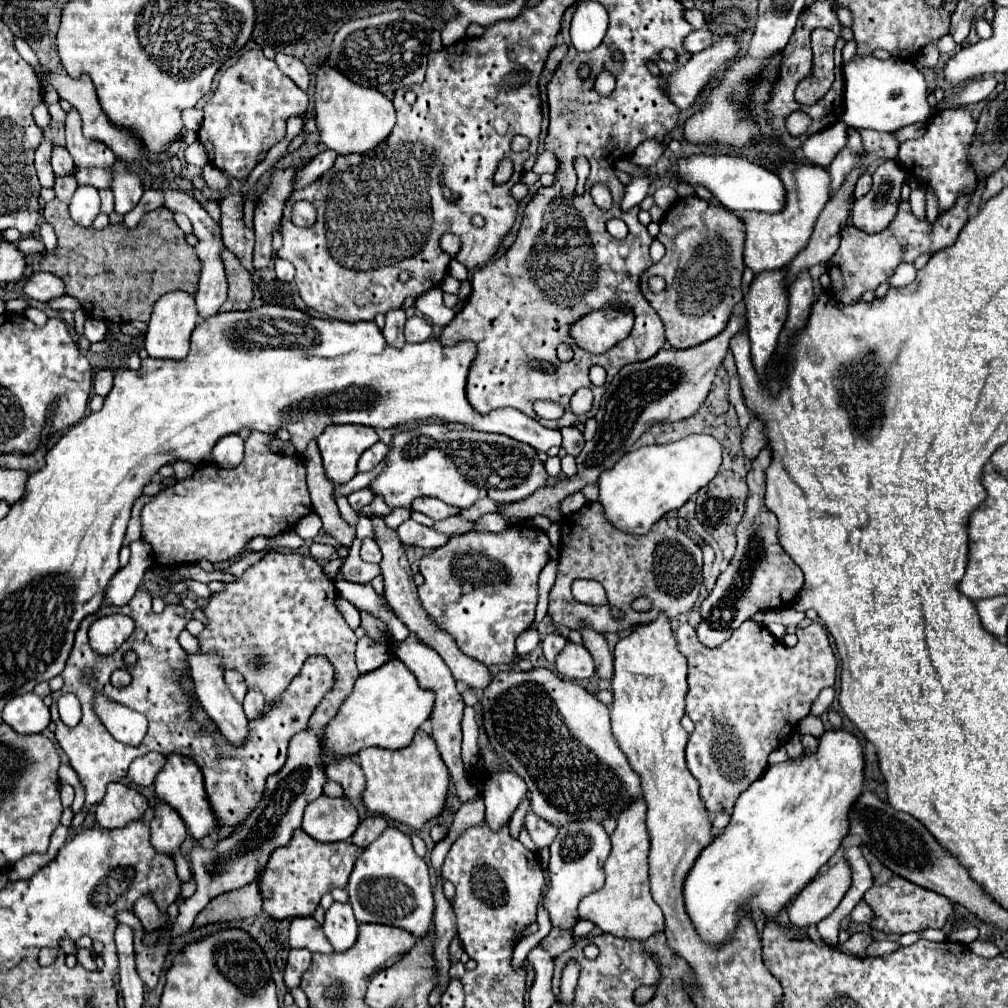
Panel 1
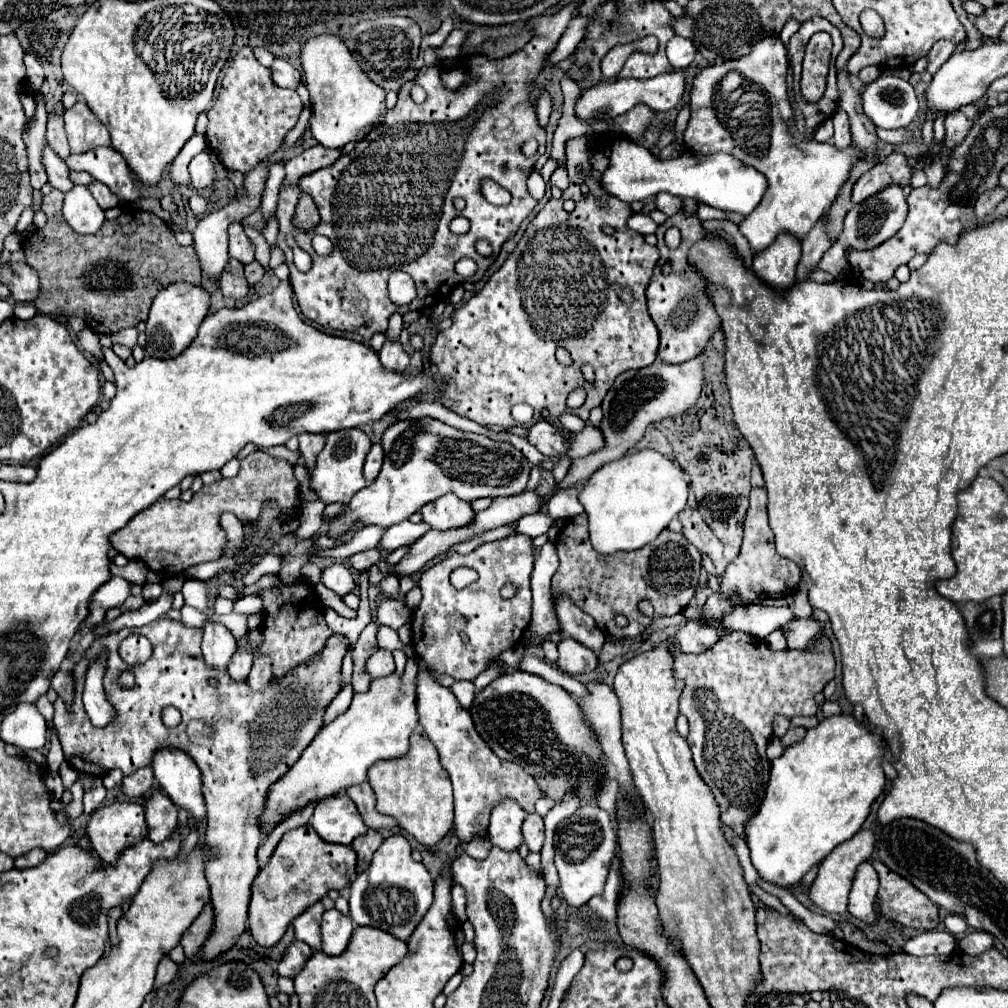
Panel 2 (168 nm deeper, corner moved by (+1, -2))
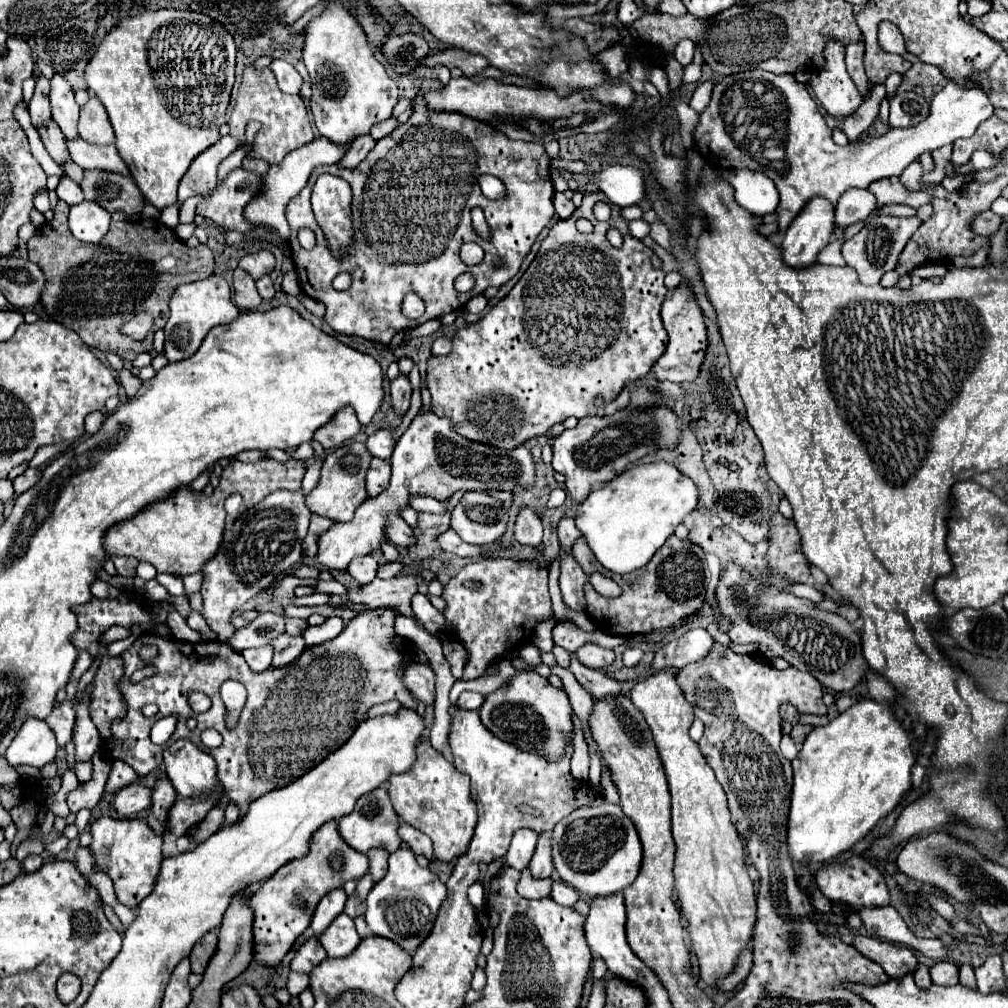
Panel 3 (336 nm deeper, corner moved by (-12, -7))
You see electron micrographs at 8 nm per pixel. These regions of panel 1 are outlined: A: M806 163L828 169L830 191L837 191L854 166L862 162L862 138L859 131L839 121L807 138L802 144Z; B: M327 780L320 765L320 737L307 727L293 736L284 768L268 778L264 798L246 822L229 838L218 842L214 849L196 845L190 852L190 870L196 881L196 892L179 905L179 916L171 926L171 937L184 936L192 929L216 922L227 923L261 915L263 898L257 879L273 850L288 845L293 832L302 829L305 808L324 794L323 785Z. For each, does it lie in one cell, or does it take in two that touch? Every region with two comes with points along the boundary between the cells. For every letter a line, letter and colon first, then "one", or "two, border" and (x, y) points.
A: two, border (848, 127), (846, 129), (846, 141), (829, 163), (828, 168)
B: two, border (256, 880), (237, 889), (218, 894), (194, 918), (192, 928)

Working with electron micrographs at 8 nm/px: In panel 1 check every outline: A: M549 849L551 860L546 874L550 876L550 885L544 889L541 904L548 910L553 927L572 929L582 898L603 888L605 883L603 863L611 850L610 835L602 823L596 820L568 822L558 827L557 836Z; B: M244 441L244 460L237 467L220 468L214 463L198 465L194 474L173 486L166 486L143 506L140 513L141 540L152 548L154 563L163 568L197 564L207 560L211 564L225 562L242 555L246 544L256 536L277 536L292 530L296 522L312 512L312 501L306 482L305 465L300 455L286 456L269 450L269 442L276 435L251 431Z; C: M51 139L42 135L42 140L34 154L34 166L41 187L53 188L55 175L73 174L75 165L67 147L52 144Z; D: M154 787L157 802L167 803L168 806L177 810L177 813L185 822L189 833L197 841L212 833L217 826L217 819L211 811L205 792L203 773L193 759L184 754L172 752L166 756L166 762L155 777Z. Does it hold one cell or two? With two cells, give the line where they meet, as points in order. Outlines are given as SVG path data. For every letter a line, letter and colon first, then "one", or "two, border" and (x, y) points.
A: one
B: one
C: two, border (54, 144), (51, 148), (50, 163), (55, 174)
D: one

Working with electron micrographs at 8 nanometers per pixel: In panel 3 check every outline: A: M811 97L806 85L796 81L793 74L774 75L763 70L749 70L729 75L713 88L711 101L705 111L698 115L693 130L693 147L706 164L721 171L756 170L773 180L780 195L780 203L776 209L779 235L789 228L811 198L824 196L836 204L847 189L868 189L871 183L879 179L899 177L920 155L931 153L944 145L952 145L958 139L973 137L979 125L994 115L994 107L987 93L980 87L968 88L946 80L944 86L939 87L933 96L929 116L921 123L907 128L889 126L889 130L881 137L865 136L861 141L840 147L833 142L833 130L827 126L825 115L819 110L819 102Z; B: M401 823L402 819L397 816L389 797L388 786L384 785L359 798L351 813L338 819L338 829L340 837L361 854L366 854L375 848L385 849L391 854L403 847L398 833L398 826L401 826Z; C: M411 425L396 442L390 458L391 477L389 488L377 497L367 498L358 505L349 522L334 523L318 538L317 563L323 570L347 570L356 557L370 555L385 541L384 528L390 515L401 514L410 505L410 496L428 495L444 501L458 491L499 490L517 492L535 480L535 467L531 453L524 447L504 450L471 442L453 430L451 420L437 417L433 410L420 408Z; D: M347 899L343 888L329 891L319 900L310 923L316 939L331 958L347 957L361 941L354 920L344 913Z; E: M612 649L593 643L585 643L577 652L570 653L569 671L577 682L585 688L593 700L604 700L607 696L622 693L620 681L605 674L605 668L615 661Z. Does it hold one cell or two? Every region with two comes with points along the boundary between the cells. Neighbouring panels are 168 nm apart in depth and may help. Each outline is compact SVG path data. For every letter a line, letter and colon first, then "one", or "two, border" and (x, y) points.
A: one
B: one
C: one
D: two, border (343, 912), (329, 924), (316, 936)
E: two, border (576, 652), (575, 656), (580, 662), (591, 668), (603, 670)

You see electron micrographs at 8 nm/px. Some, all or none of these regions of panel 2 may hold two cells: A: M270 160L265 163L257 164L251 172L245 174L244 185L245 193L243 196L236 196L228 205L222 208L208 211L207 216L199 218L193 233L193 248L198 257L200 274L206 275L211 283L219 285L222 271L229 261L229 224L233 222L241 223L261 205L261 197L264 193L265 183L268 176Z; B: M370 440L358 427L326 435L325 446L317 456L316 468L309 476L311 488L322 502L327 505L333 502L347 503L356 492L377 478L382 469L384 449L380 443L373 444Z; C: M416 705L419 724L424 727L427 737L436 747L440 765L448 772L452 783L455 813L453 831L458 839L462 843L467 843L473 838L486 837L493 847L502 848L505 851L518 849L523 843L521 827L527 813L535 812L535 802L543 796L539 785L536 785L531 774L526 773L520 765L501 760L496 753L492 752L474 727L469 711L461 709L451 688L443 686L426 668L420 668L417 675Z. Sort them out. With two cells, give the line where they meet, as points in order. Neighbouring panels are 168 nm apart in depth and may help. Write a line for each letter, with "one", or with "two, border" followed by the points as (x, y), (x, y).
A: one
B: two, border (373, 444), (366, 453), (362, 464), (362, 475), (368, 482)
C: two, border (527, 812), (513, 798), (502, 798), (489, 811), (486, 837)

